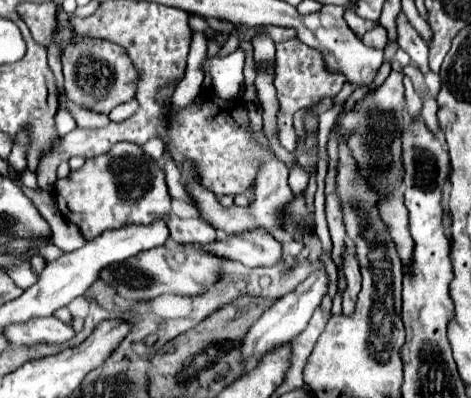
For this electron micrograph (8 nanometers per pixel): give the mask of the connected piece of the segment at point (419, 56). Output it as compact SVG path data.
M399 14L399 18L397 18L397 30L399 30L399 40L397 42L411 56L411 64L417 66L423 74L427 74L429 72L429 64L427 64L429 46L427 46L427 42L407 22L405 14Z

